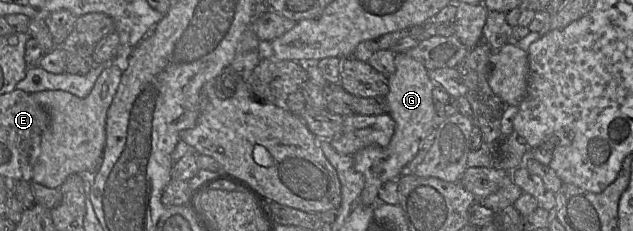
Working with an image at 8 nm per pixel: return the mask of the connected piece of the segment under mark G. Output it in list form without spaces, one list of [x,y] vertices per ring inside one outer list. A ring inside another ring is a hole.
[[[405,52],[395,53],[395,71],[388,77],[389,91],[383,98],[388,113],[395,122],[393,136],[386,147],[372,145],[353,155],[354,168],[364,176],[364,188],[360,194],[364,206],[374,207],[378,202],[378,190],[389,180],[397,180],[403,167],[413,159],[419,144],[436,126],[437,111],[433,104],[434,82],[423,64]]]

